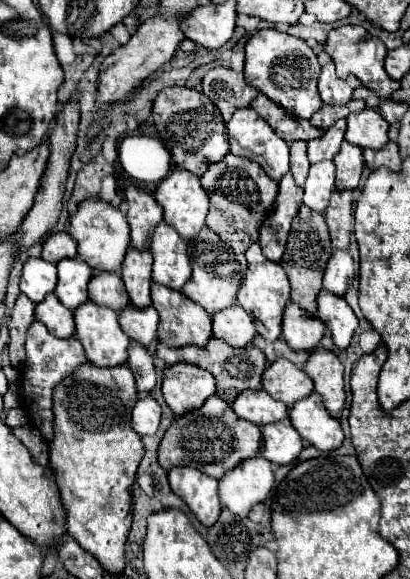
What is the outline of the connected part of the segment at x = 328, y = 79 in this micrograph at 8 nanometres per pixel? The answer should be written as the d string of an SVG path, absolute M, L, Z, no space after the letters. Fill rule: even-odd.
M329 61L321 71L319 93L321 93L323 103L347 103L349 99L352 99L353 91L361 85L361 81L354 75L339 79L335 75L333 61Z

